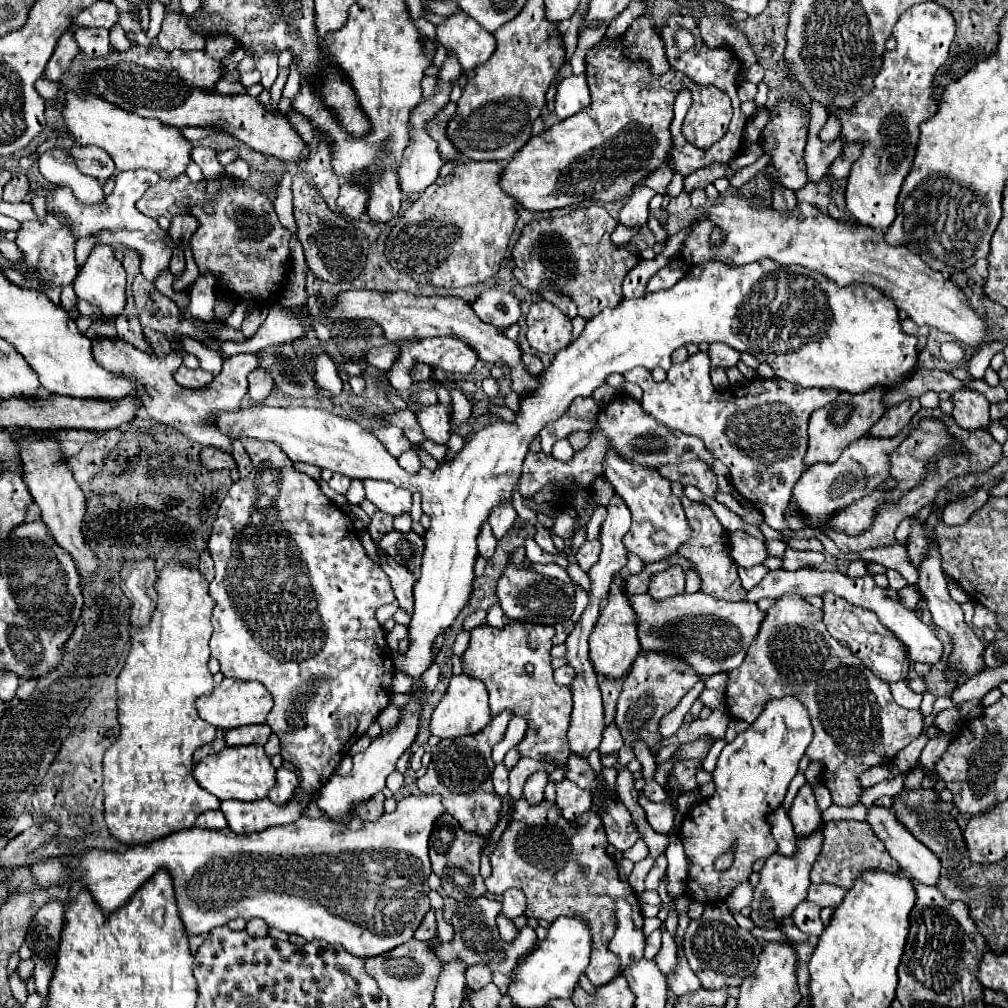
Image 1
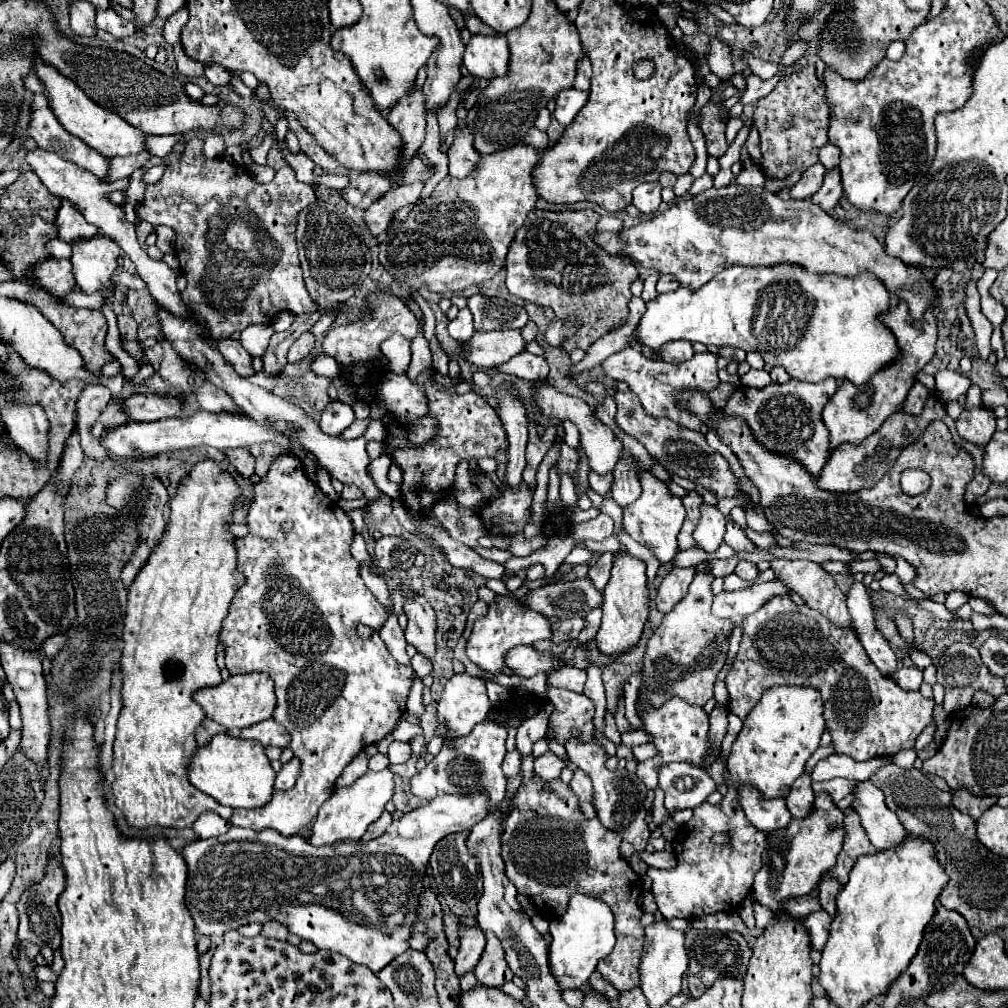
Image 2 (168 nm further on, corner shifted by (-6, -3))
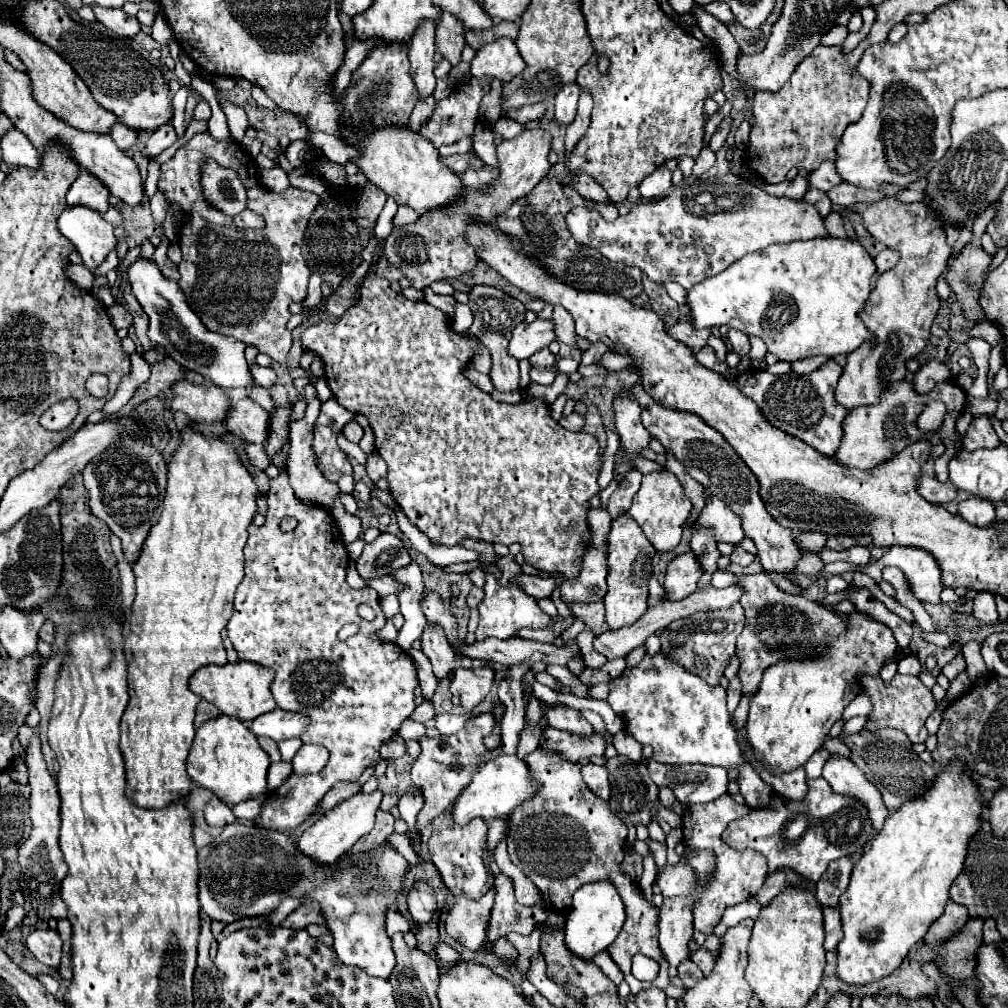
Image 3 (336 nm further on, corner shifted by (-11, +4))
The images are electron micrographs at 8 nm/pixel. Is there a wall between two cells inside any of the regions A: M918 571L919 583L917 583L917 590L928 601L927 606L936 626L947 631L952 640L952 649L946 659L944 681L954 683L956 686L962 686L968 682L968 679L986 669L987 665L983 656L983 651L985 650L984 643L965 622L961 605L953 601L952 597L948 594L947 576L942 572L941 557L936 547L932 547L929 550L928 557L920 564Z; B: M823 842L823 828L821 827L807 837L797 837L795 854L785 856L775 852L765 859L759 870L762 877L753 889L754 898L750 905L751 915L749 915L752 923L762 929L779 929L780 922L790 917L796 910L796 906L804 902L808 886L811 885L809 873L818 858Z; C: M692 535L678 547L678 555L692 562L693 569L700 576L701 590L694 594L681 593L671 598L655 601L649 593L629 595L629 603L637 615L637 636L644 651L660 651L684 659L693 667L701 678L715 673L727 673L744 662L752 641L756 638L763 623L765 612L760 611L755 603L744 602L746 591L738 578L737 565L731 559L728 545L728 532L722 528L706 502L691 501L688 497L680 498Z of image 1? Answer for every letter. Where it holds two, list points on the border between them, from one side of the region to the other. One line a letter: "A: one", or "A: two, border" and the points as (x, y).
A: one
B: one
C: two, border (701, 590), (723, 600), (742, 600)

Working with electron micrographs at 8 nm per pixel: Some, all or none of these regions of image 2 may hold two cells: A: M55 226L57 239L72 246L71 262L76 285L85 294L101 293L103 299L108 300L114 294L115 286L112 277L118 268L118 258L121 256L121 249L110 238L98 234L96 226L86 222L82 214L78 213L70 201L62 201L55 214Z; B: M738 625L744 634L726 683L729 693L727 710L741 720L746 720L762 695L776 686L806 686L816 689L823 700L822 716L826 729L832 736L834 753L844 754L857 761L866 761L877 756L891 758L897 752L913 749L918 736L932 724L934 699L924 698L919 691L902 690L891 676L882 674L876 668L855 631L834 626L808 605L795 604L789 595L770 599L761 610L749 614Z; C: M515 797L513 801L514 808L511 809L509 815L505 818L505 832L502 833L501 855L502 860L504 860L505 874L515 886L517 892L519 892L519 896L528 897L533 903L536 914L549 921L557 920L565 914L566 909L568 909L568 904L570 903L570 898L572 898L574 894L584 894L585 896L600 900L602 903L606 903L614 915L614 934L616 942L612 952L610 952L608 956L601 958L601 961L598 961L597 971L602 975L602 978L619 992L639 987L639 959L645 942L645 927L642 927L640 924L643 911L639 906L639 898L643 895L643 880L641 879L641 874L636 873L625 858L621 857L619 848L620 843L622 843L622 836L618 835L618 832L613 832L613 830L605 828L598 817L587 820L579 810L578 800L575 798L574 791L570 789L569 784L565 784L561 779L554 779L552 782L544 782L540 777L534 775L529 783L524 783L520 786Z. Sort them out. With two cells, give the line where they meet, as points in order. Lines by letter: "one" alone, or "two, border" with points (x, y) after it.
A: two, border (98, 234), (89, 239), (79, 240), (72, 247)
B: one
C: one

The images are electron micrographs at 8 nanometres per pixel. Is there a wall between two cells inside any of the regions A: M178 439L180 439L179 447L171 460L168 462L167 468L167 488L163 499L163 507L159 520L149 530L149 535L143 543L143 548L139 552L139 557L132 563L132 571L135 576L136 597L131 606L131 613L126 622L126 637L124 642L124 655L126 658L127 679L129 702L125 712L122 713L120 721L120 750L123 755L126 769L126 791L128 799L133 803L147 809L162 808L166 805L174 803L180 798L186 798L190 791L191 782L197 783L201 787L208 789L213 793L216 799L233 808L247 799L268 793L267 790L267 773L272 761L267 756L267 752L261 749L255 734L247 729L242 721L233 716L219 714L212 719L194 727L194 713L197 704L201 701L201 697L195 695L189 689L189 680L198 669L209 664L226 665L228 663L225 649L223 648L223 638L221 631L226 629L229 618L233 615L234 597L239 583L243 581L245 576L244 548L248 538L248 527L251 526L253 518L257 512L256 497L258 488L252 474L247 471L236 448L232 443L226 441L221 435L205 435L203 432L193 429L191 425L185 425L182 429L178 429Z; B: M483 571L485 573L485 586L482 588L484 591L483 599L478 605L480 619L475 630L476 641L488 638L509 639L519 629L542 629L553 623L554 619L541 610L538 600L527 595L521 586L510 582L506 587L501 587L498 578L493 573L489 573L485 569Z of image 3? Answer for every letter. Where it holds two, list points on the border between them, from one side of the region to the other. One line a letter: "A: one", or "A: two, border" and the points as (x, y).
A: two, border (196, 728), (185, 759), (186, 773), (191, 781)
B: one

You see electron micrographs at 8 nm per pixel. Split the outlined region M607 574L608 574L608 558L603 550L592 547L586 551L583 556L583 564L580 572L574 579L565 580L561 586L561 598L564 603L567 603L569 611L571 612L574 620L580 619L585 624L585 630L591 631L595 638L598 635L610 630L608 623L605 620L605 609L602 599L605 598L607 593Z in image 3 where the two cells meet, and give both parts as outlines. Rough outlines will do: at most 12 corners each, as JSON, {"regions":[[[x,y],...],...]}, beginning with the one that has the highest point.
{"regions":[[[592,547],[561,586],[564,603],[602,601],[608,558]],[[602,601],[567,603],[595,638],[610,630]]]}

